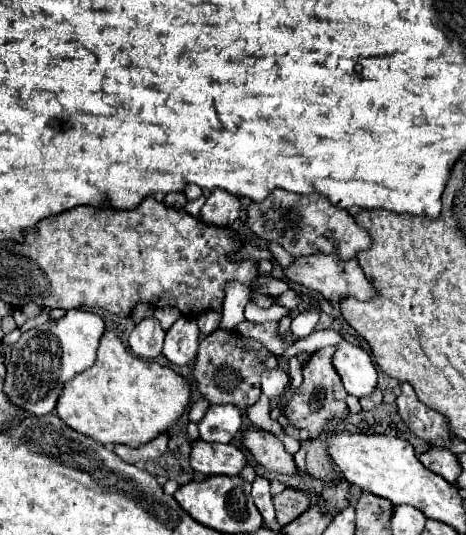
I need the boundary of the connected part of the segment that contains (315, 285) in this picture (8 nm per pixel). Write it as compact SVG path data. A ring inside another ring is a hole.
M309 255L309 257L299 257L295 259L295 263L285 269L287 279L305 285L309 289L319 291L325 299L339 303L341 299L353 297L357 301L369 301L373 297L377 297L377 289L373 287L373 283L365 277L365 273L361 271L361 265L357 263L357 259L351 261L341 261L337 255Z

